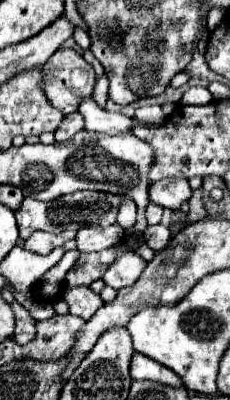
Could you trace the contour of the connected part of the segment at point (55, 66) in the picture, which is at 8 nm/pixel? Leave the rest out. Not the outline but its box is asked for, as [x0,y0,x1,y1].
[42,47,96,115]

